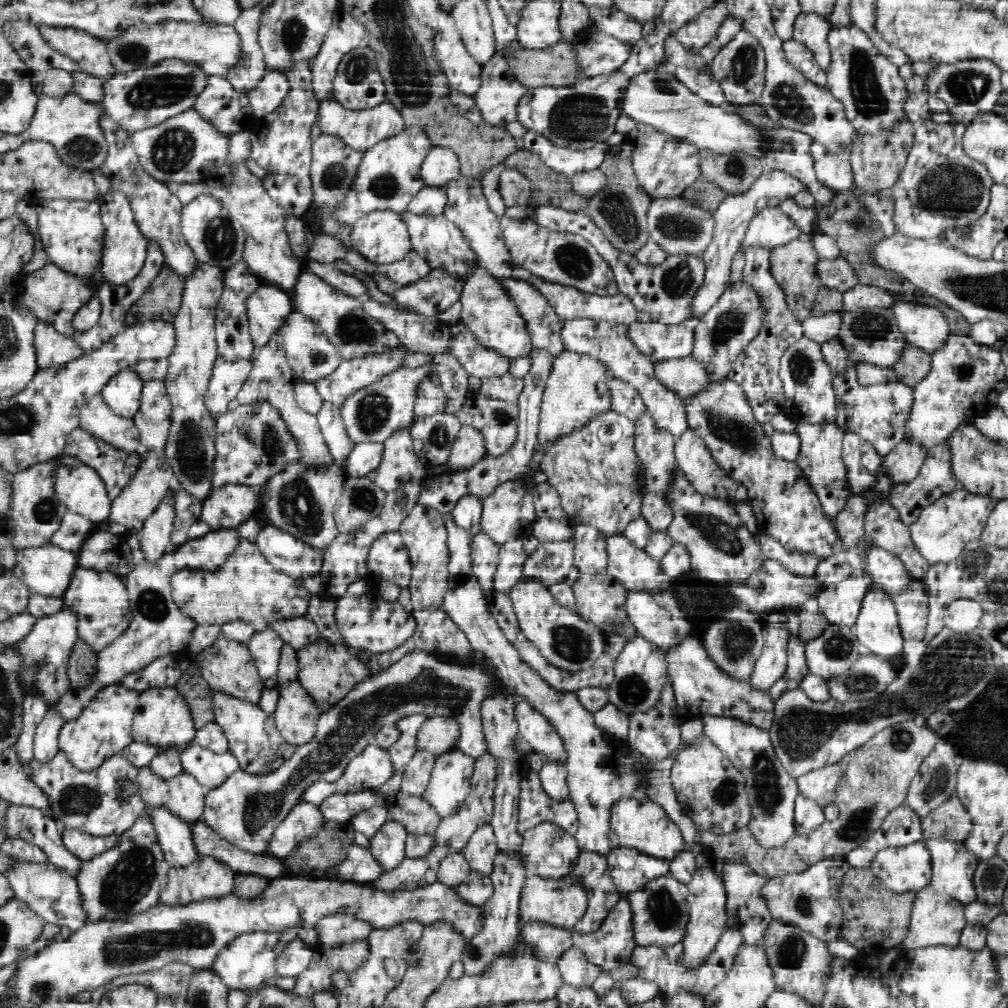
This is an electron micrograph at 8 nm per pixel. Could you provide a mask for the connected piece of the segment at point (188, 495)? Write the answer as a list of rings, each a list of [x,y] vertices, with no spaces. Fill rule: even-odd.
[[[176,479],[166,497],[173,512],[170,550],[174,550],[189,540],[188,529],[193,522],[201,520],[204,500],[186,489],[182,481],[177,482]]]

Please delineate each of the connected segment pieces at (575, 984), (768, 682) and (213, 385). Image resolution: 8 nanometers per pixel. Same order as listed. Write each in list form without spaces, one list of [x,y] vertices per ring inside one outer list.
[[[574,946],[563,952],[556,965],[563,982],[576,990],[591,989],[602,974],[609,974],[610,971],[602,965],[590,962],[590,959]]]
[[[778,610],[765,615],[767,620],[766,646],[761,650],[755,662],[752,676],[747,683],[755,693],[767,694],[768,690],[785,678],[787,669],[787,650],[785,636],[787,613],[794,610]]]
[[[219,356],[214,361],[208,386],[202,393],[202,402],[211,420],[226,414],[228,402],[237,398],[249,378],[253,366],[244,361],[227,361]]]

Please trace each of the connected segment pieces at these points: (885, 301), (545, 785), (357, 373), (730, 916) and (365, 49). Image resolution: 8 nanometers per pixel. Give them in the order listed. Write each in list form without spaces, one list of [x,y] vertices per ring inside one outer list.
[[[860,281],[843,294],[843,309],[851,312],[866,307],[891,308],[892,304],[893,298],[887,290]]]
[[[543,759],[543,766],[539,772],[539,778],[544,795],[554,805],[564,805],[571,801],[566,781],[566,767],[558,766]]]
[[[367,357],[342,361],[335,372],[316,378],[312,383],[323,401],[336,405],[355,390],[376,382],[384,374],[398,369],[399,358]]]
[[[734,856],[734,858],[722,858],[720,860],[722,882],[725,892],[726,928],[725,931],[738,933],[741,936],[741,946],[756,946],[759,940],[772,922],[770,912],[759,899],[758,891],[767,881],[765,876],[758,874],[750,865],[746,856]]]
[[[367,43],[349,50],[337,64],[334,80],[331,82],[334,99],[349,110],[371,110],[387,102],[387,88],[378,71],[376,51]]]

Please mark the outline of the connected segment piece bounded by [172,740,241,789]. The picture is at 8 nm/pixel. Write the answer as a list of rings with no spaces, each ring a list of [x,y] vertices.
[[[197,740],[173,747],[184,773],[192,776],[207,789],[212,789],[224,782],[237,770],[241,770],[238,757],[228,750],[216,753],[208,747],[198,744]]]

